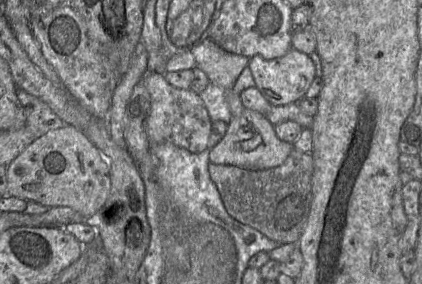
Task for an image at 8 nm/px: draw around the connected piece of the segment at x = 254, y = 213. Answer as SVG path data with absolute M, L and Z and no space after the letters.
M294 147L281 165L269 169L248 169L211 162L208 164L210 178L229 215L278 244L297 243L303 232L312 201L313 170L312 151L306 153Z

